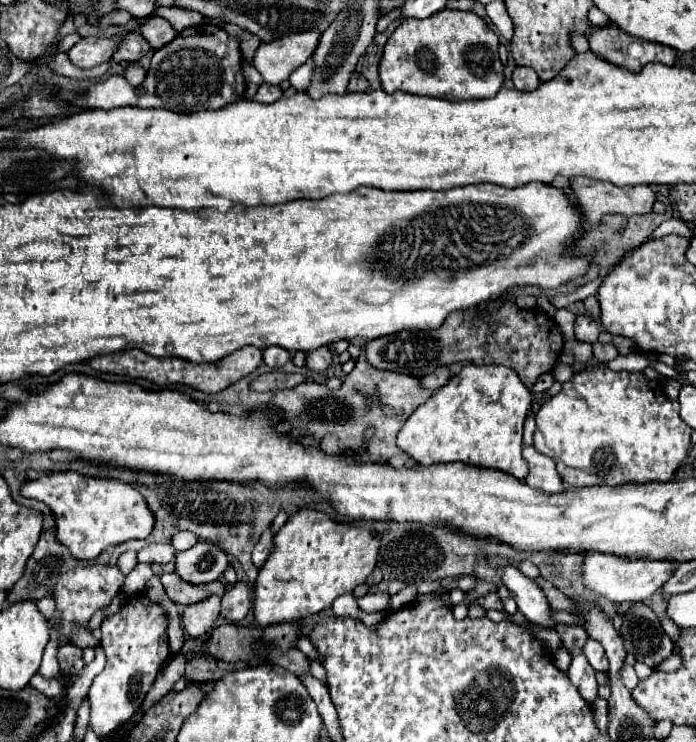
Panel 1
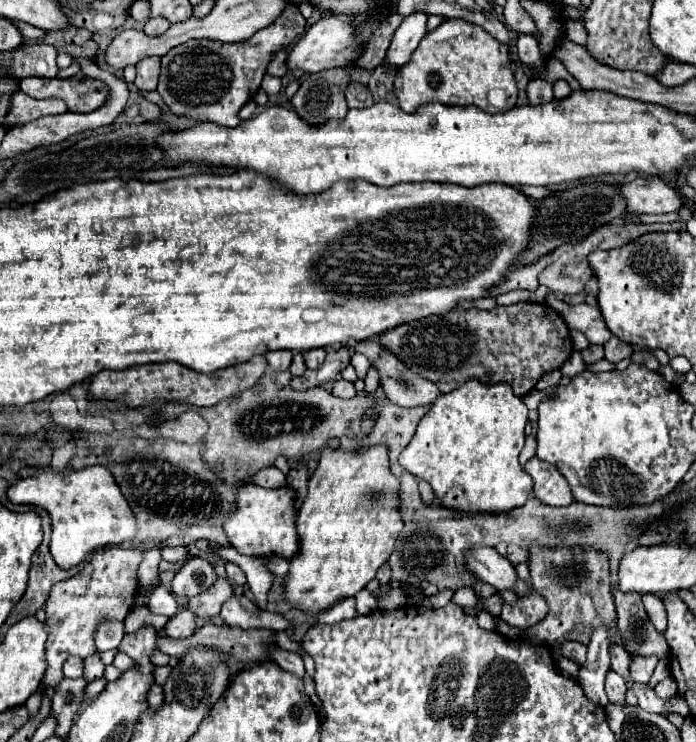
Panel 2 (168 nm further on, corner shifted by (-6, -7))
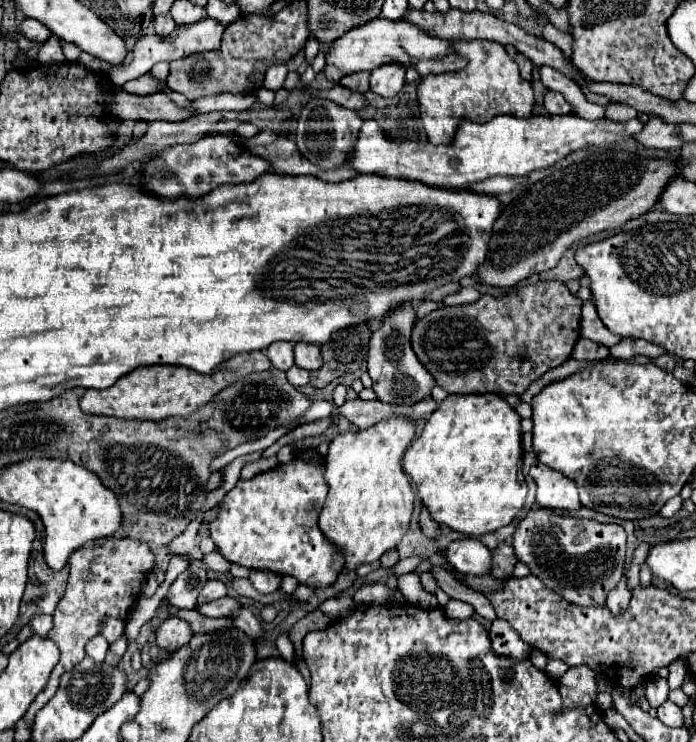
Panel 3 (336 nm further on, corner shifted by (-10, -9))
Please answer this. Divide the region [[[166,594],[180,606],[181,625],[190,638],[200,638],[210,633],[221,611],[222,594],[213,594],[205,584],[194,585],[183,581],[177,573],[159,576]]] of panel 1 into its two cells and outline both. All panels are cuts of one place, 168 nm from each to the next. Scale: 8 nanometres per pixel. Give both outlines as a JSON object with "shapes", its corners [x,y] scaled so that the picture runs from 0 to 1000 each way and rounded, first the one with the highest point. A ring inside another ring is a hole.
{"shapes":[[[[236,772],[228,776],[233,790],[239,796],[239,801],[249,813],[253,813],[259,819],[279,815],[292,807],[306,801],[306,796],[299,796],[302,791],[295,787],[279,788],[263,783],[254,772]]],[[[305,801],[279,815],[260,821],[260,842],[266,854],[273,860],[287,860],[295,853],[302,853],[318,823],[319,801]]]]}

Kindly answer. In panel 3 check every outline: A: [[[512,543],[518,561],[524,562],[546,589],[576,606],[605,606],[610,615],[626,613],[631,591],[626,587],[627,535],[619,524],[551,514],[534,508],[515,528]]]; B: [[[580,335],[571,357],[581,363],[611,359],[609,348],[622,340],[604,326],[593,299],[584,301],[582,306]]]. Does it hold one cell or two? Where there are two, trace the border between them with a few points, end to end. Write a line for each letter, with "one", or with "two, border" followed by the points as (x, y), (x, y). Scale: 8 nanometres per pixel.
A: two, border (624, 577), (607, 594), (604, 602), (605, 605)
B: two, border (581, 337), (596, 341), (608, 348)

